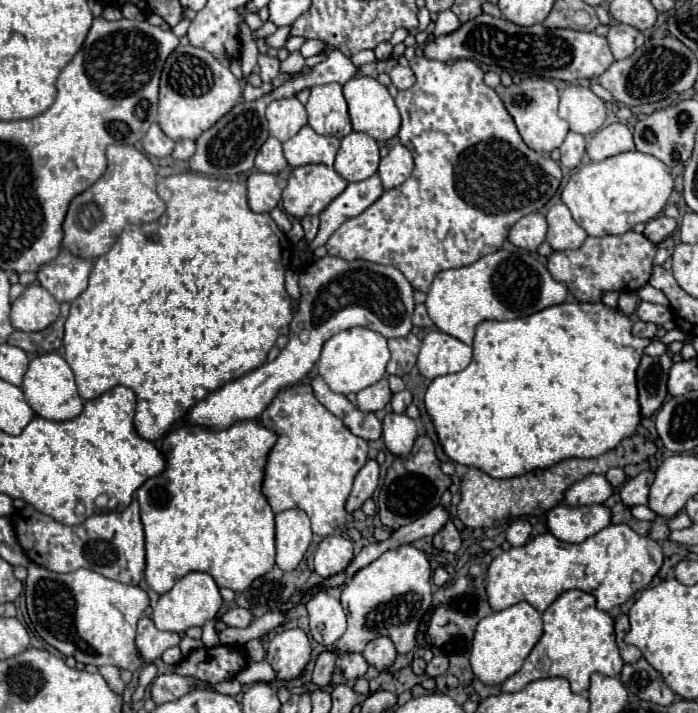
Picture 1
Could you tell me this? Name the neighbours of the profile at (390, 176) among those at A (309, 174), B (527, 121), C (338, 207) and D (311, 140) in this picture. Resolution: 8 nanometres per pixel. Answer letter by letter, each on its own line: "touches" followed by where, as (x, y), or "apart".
A: apart
B: apart
C: touches (380, 181)
D: apart

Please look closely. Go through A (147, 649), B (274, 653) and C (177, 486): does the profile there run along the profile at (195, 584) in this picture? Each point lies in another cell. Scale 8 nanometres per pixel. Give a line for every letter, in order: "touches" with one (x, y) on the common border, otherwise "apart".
A: touches (164, 630)
B: apart
C: touches (190, 572)

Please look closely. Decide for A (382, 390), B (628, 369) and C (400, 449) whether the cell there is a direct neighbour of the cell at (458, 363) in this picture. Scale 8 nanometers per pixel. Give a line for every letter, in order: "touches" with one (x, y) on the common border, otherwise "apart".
A: apart
B: touches (460, 370)
C: apart

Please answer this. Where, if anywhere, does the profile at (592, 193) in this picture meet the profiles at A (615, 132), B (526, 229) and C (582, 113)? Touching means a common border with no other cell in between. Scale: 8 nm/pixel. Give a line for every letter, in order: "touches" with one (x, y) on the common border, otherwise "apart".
A: touches (614, 154)
B: apart
C: apart

